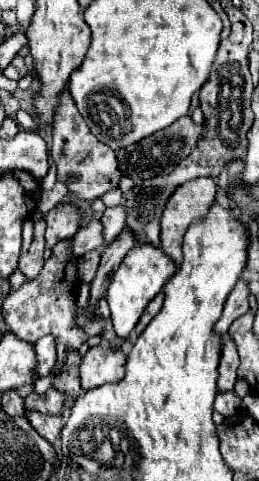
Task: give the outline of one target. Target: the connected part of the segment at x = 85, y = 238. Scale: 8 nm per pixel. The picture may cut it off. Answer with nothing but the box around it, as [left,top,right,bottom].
[70,220,102,258]

